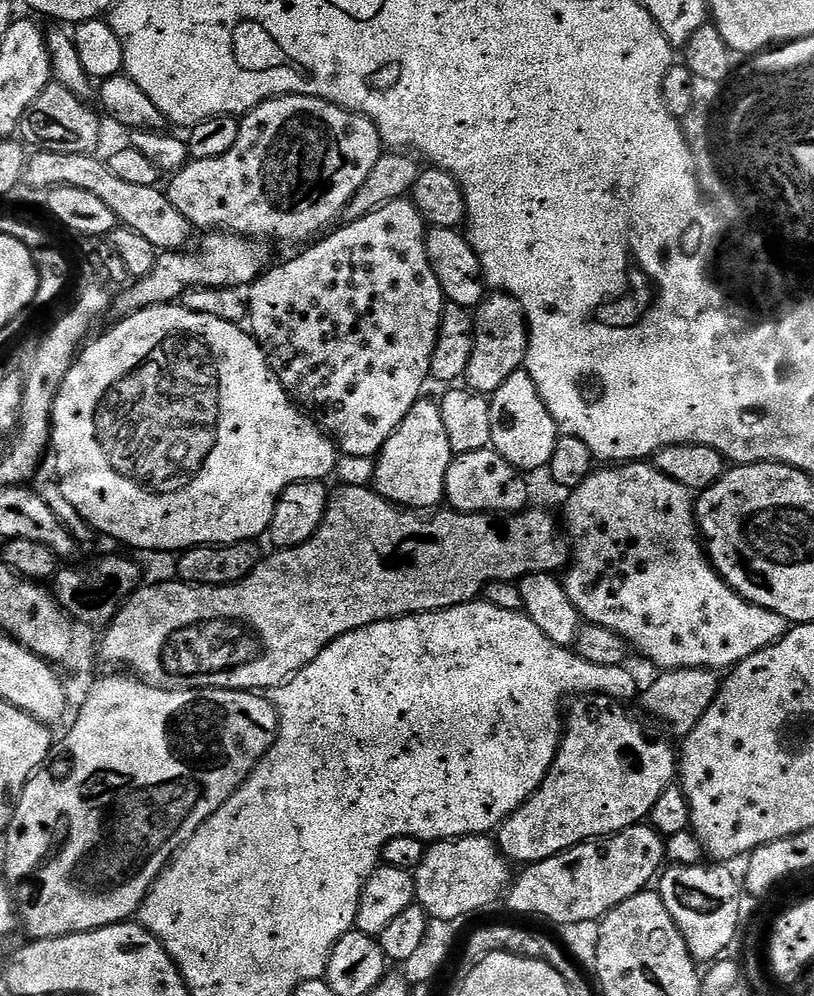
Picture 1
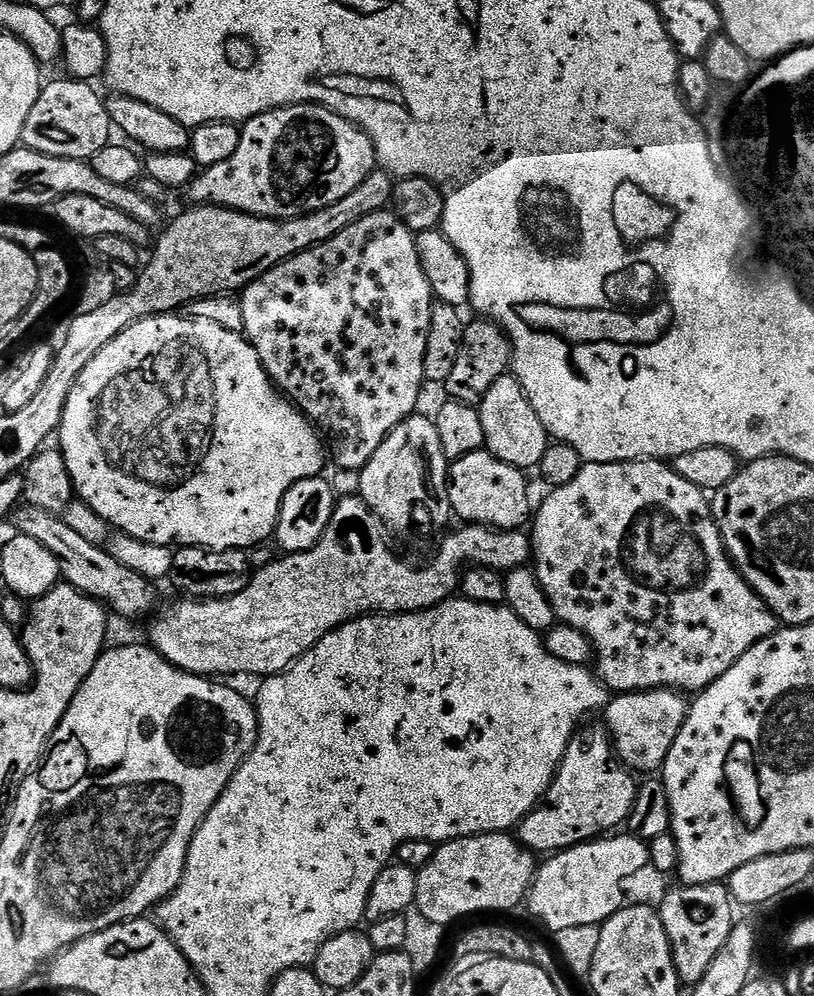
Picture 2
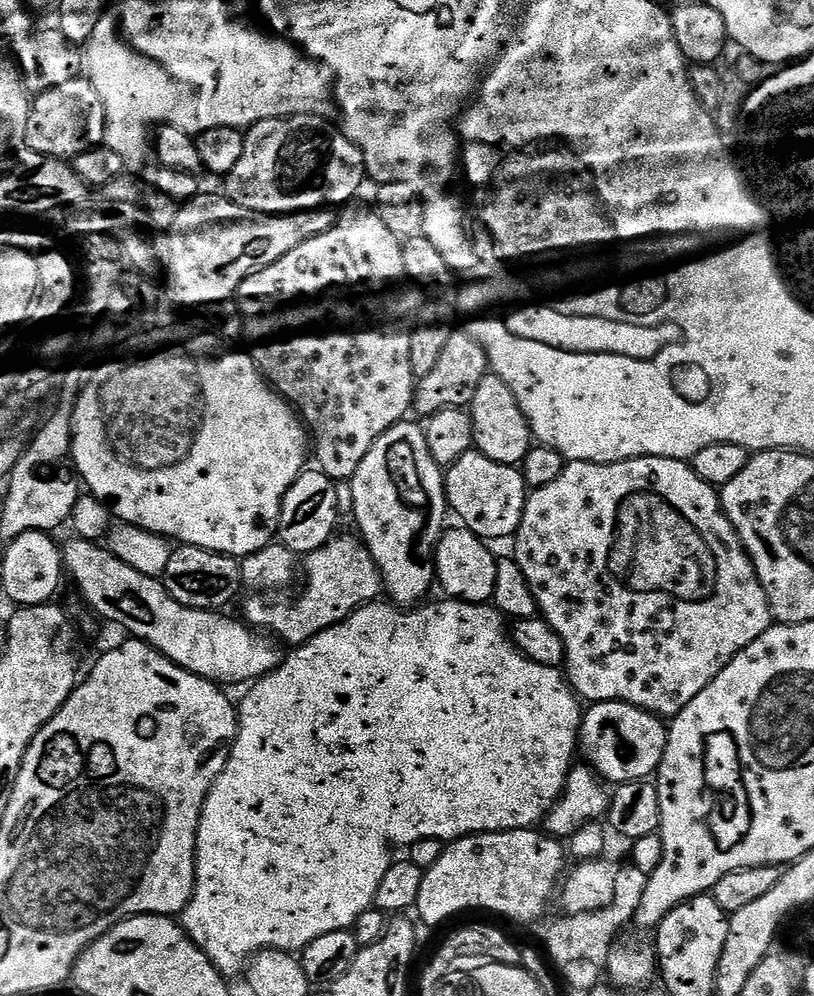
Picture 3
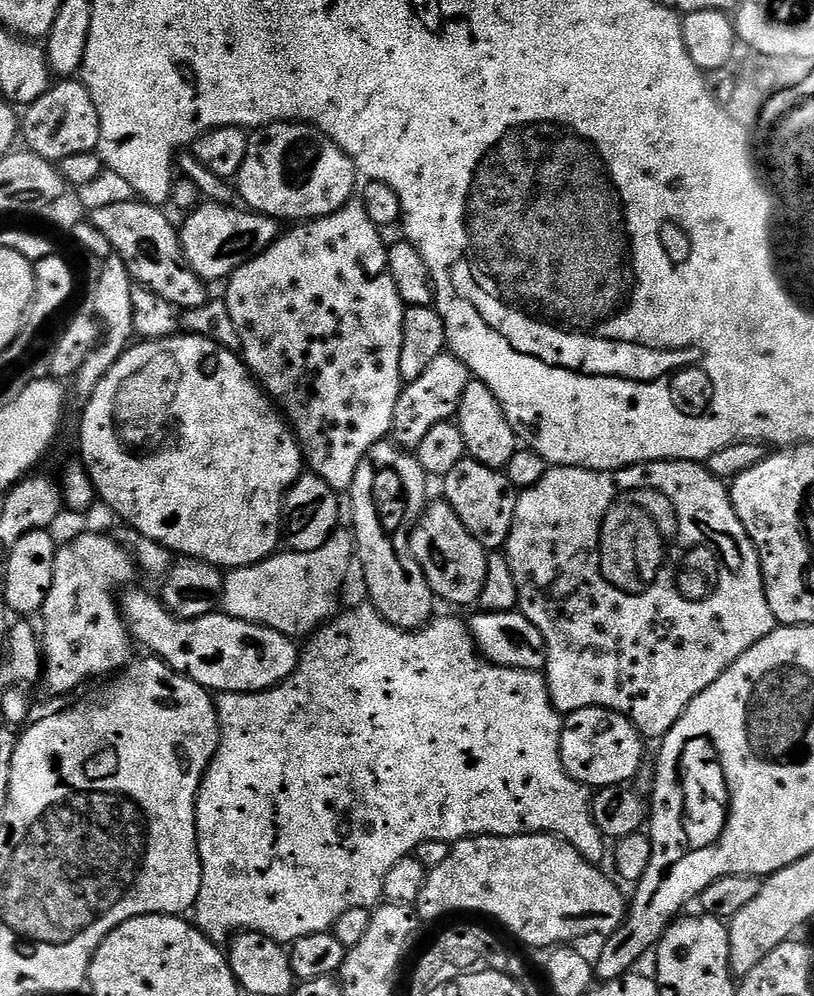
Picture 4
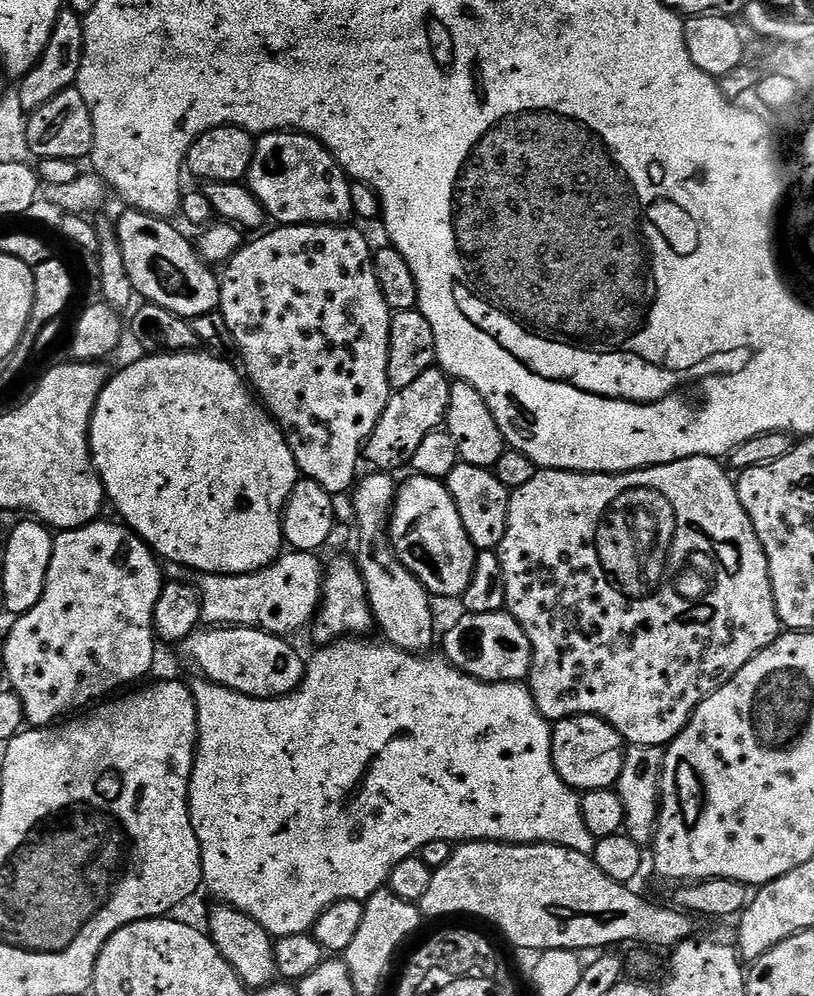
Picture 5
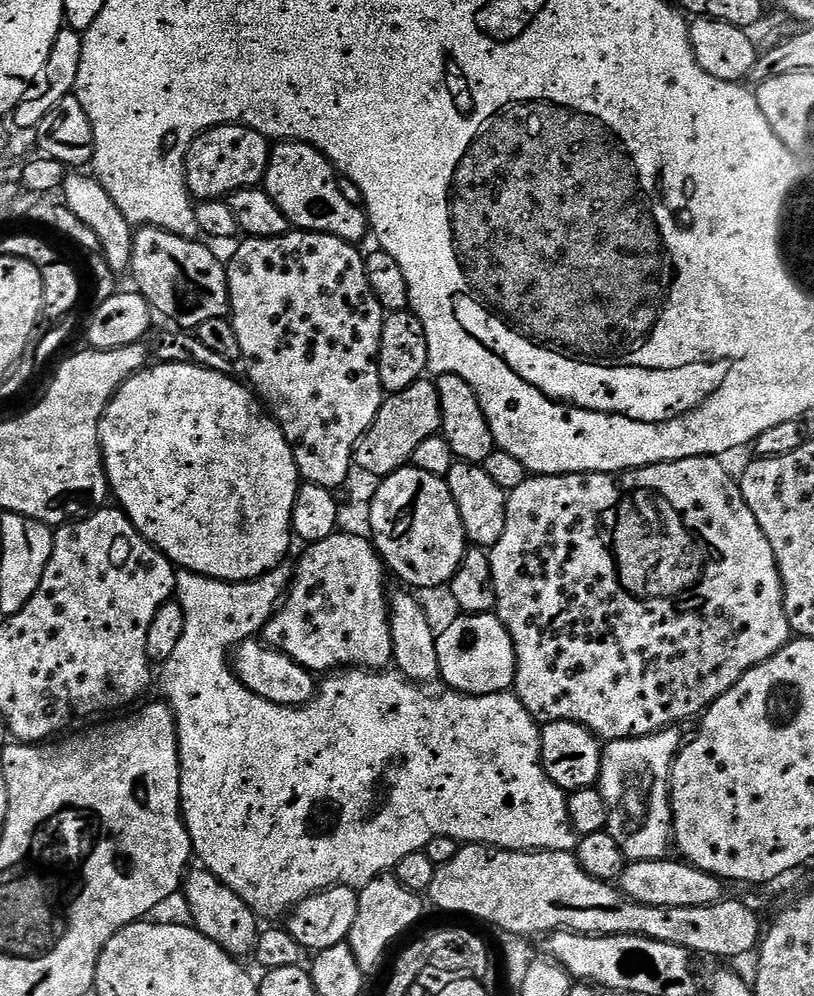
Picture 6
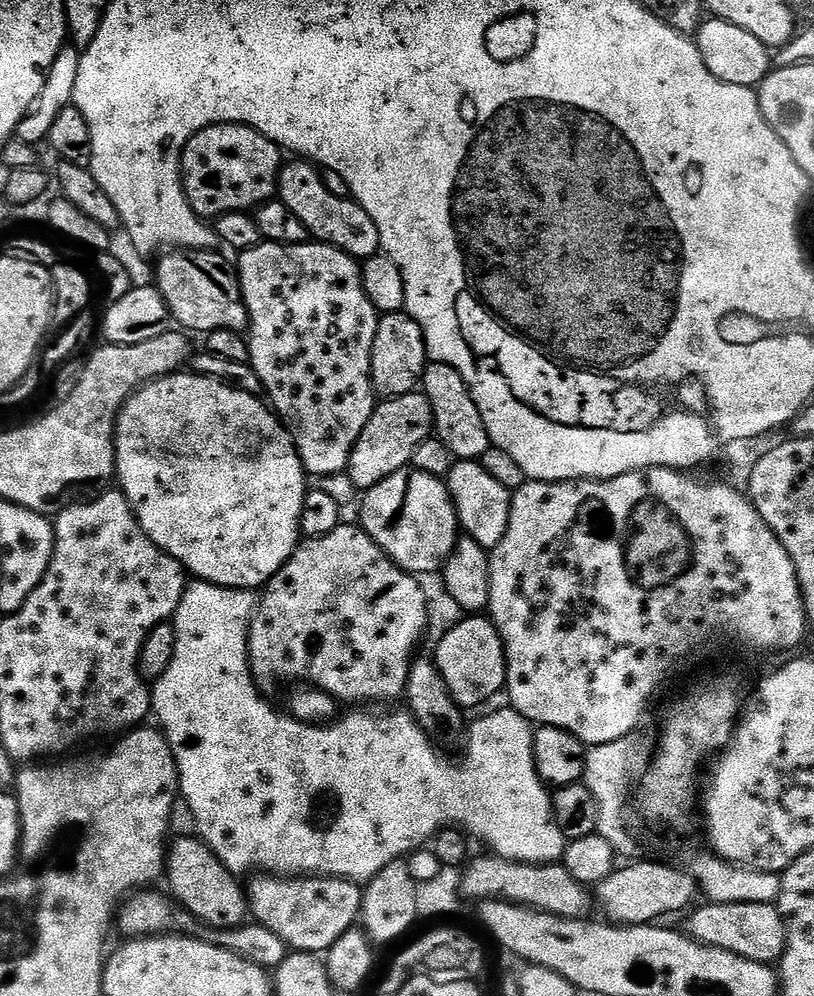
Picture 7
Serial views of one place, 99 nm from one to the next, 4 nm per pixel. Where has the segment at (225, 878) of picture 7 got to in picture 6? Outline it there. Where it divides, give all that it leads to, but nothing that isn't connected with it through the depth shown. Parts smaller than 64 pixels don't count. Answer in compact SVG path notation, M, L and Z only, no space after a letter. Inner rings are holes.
M207 870L189 871L183 885L182 896L188 899L188 908L192 911L191 923L199 930L203 936L214 941L219 948L223 948L230 956L237 958L251 957L256 950L256 942L260 938L261 925L256 925L258 921L257 913L252 911L252 907L243 900L230 886L226 886L214 873Z

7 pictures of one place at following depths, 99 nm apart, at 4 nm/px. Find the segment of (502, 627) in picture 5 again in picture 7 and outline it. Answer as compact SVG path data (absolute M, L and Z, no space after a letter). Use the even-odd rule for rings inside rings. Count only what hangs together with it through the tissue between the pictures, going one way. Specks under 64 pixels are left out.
M472 614L461 620L458 626L439 637L434 653L436 668L448 687L448 693L461 709L476 708L491 696L505 691L508 679L508 664L504 661L504 643L500 640L491 619Z

